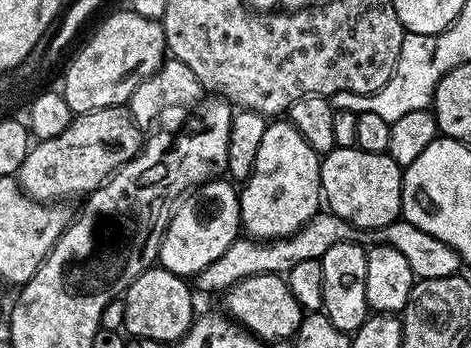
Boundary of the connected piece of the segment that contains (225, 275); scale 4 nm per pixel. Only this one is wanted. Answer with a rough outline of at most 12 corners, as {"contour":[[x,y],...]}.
{"contour":[[321,210],[285,240],[237,238],[196,275],[223,294],[267,272],[319,260],[365,229]]}

